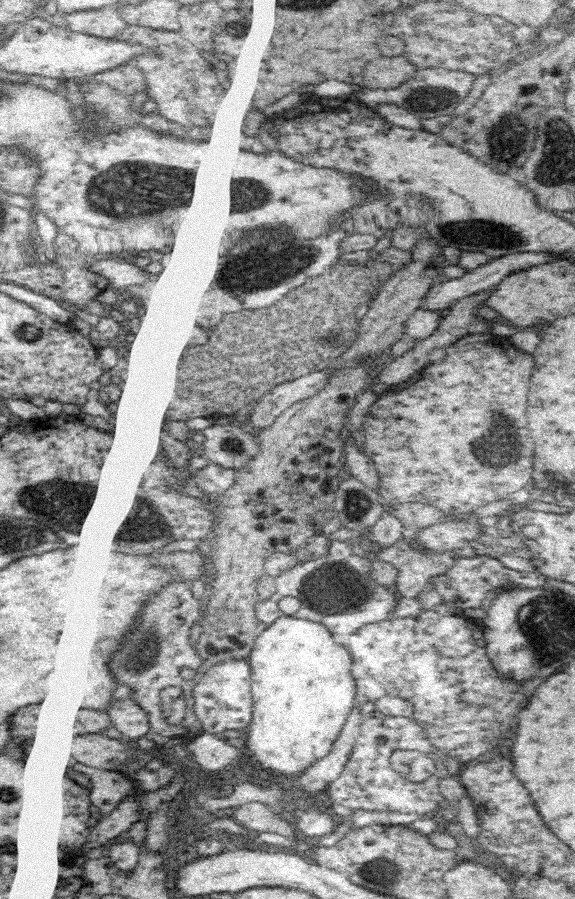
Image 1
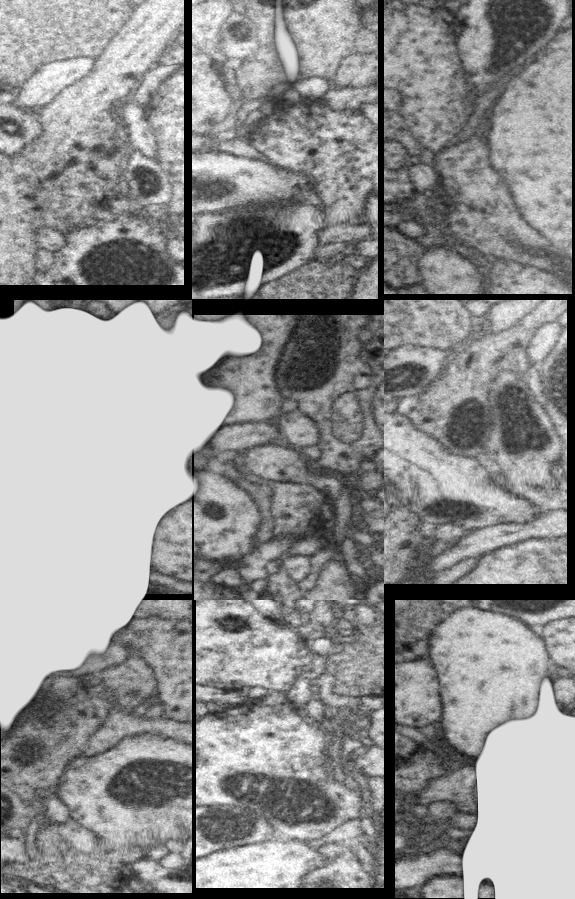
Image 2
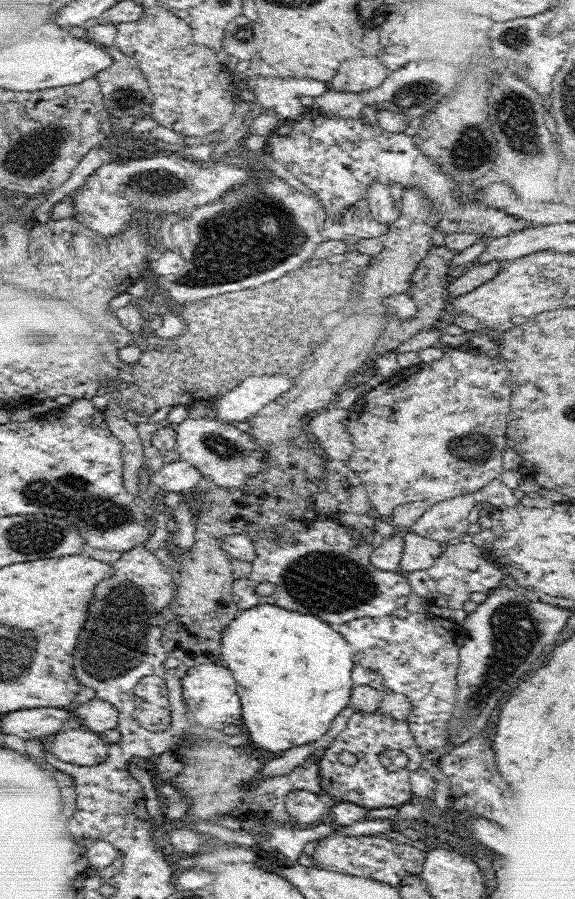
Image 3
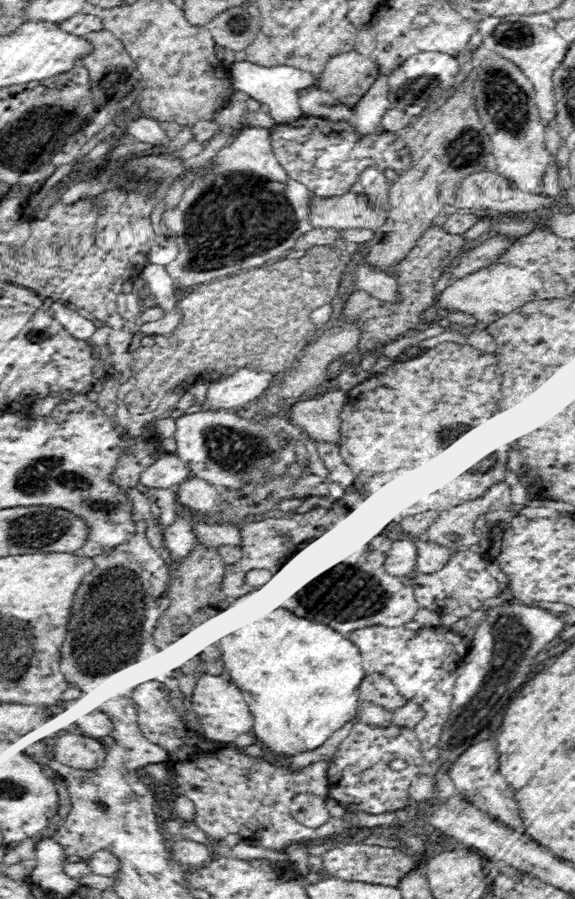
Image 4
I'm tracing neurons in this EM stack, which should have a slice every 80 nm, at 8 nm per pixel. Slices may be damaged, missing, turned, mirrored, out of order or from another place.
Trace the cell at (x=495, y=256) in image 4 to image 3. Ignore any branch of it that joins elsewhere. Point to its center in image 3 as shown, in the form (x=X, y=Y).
(x=477, y=276)

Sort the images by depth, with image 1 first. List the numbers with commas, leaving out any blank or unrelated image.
1, 2, 3, 4

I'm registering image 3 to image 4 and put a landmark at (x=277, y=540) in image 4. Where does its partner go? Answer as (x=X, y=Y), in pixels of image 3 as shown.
(x=283, y=549)

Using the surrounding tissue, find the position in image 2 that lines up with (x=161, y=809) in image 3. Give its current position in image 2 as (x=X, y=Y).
(x=355, y=524)

